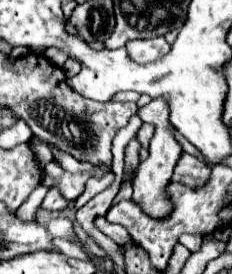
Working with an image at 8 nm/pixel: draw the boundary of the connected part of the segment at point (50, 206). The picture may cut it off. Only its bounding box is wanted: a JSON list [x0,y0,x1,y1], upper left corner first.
[44,189,68,211]

